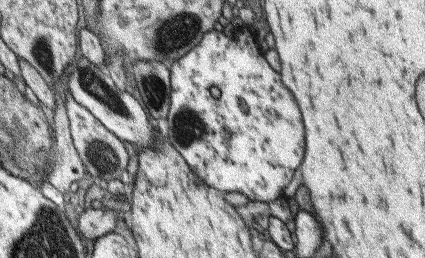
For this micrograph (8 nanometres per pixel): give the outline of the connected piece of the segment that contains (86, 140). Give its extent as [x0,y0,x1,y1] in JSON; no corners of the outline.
[65,91,127,182]

